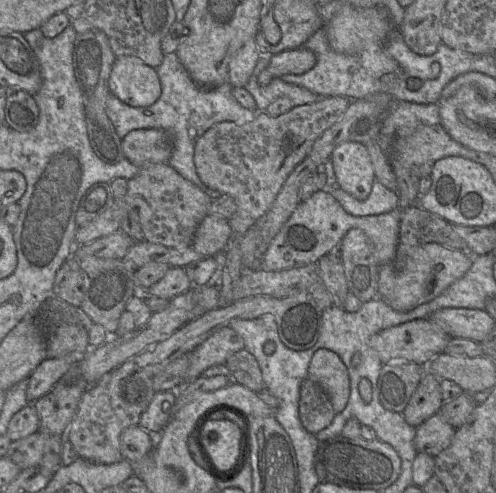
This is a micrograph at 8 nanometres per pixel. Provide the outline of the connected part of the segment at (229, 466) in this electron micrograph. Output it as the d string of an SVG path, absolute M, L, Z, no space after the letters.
M211 420L203 427L201 437L213 466L223 474L230 473L239 458L238 426L232 421Z

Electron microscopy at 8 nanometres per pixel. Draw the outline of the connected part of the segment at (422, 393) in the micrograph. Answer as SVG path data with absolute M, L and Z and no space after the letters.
M426 369L417 389L402 412L405 421L417 428L445 403L442 397L441 379Z

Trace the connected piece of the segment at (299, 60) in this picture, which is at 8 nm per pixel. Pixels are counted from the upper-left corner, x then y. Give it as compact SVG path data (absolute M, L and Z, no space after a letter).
M305 47L282 51L270 57L267 66L258 76L258 83L267 85L273 78L280 78L286 74L303 74L315 64L315 54Z

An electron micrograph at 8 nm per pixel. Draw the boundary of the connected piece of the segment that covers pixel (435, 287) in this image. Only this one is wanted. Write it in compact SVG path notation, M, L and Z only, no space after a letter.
M399 243L395 260L379 267L378 297L396 311L410 311L440 296L464 276L472 265L470 254L437 243L414 247Z

